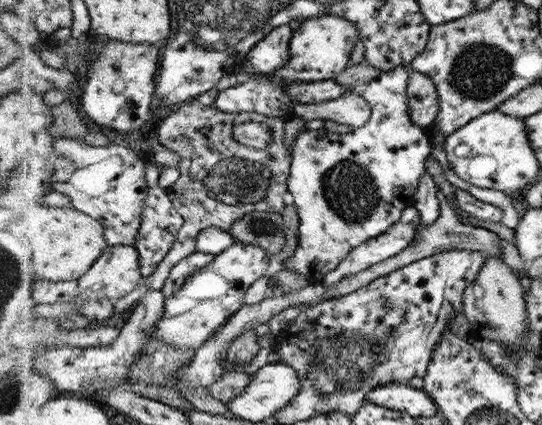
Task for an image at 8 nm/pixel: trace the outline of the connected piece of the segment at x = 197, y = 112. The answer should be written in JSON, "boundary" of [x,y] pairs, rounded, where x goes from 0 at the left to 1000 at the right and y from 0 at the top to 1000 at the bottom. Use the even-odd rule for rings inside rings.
{"boundary":[[[365,235],[339,240],[295,301],[295,336],[327,358],[336,376],[328,386],[336,419],[310,452],[325,489],[339,506],[341,529],[319,574],[319,586],[295,621],[282,649],[266,654],[260,673],[240,694],[214,711],[210,741],[258,713],[280,682],[303,682],[317,649],[317,635],[352,600],[365,593],[363,562],[384,534],[426,539],[430,527],[469,499],[520,504],[531,464],[531,416],[539,393],[539,355],[526,341],[528,282],[482,266],[430,266],[400,252],[375,252]],[[478,285],[500,299],[504,336],[498,351],[478,353],[445,339],[434,325],[434,299]]]}

